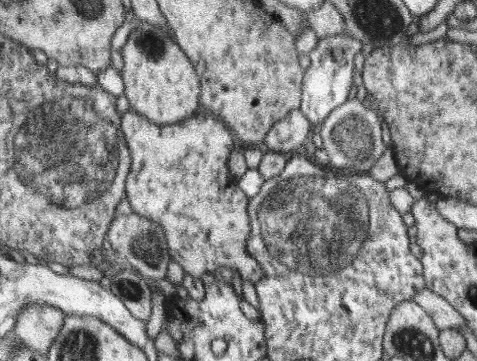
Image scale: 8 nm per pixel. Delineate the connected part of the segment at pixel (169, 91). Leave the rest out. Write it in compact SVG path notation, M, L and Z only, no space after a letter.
M144 20L139 21L140 25L132 29L122 48L124 68L120 73L130 108L157 125L182 122L196 115L201 109L202 95L202 78L198 70L179 48L172 33Z

